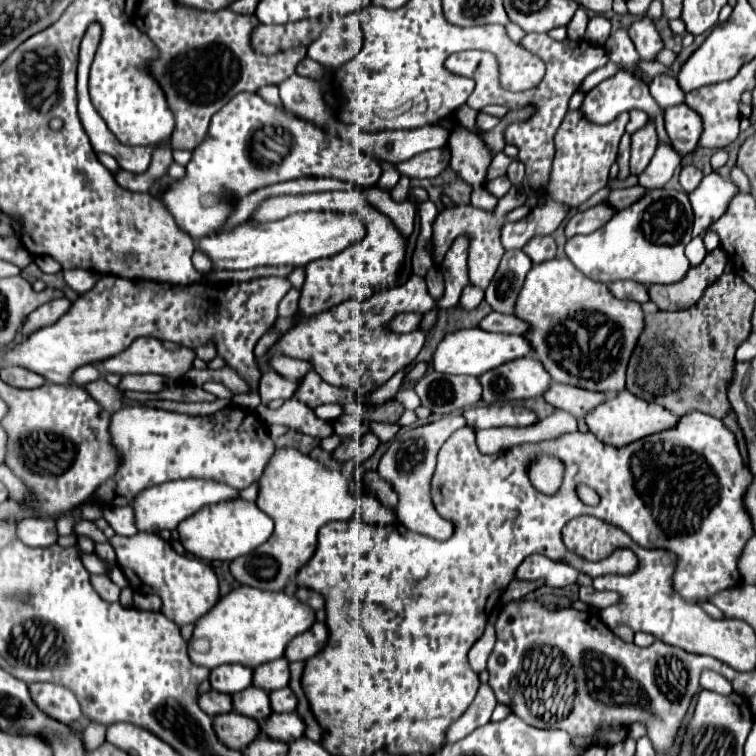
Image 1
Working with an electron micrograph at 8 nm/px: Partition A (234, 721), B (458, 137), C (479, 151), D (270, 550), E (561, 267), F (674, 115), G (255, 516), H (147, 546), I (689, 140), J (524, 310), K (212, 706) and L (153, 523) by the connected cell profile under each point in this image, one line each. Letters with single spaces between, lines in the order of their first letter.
A
B C
D
E J
F I
G
H
K
L

